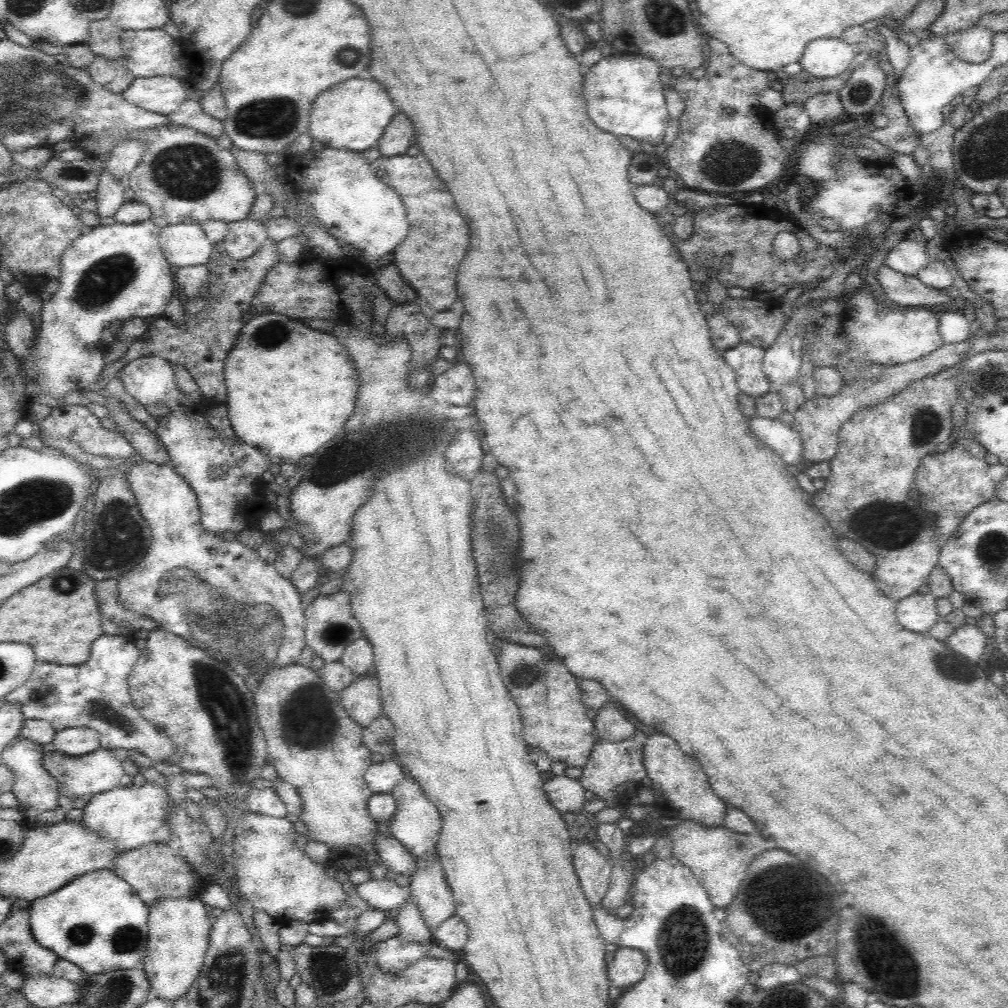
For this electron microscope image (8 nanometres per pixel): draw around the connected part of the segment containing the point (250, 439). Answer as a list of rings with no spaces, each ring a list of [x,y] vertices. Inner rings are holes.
[[[254,313],[253,317],[252,320],[246,322],[240,329],[232,350],[230,350],[224,360],[224,380],[228,395],[225,404],[228,419],[230,419],[230,424],[232,424],[234,432],[236,432],[236,436],[240,436],[244,442],[252,444],[254,448],[270,452],[268,456],[270,456],[272,464],[282,464],[282,462],[286,462],[286,464],[298,464],[300,458],[314,454],[318,448],[322,448],[328,440],[332,440],[344,428],[348,416],[356,408],[356,394],[358,394],[360,380],[358,380],[358,374],[354,372],[354,364],[352,364],[352,360],[348,356],[348,350],[332,334],[326,334],[326,332],[320,332],[320,330],[314,330],[314,328],[306,328],[302,322],[296,322],[296,320],[282,314]]]

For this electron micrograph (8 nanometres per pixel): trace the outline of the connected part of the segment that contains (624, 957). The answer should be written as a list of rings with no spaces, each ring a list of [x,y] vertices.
[[[620,947],[612,962],[607,964],[607,975],[614,986],[625,990],[644,978],[648,961],[646,955],[637,948]]]

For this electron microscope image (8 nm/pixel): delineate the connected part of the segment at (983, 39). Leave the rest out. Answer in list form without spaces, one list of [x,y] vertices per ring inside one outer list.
[[[974,24],[960,32],[946,35],[946,42],[960,56],[968,62],[983,63],[993,51],[994,32],[981,24]]]

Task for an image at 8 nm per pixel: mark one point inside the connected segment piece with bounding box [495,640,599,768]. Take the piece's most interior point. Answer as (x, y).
(555, 720)

